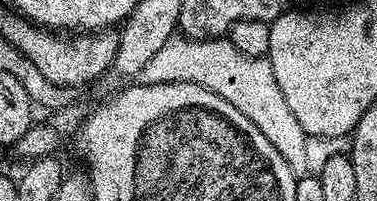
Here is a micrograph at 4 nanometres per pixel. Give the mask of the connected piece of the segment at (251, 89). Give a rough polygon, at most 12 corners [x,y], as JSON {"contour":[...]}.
{"contour":[[175,36],[144,86],[191,82],[244,112],[295,176],[308,137],[266,58]]}

